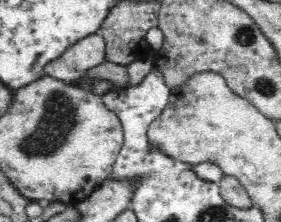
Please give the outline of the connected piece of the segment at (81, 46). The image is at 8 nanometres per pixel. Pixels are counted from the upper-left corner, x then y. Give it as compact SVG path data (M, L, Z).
M99 33L88 34L67 45L44 70L54 79L77 85L84 81L90 69L103 62L104 57L105 39Z

